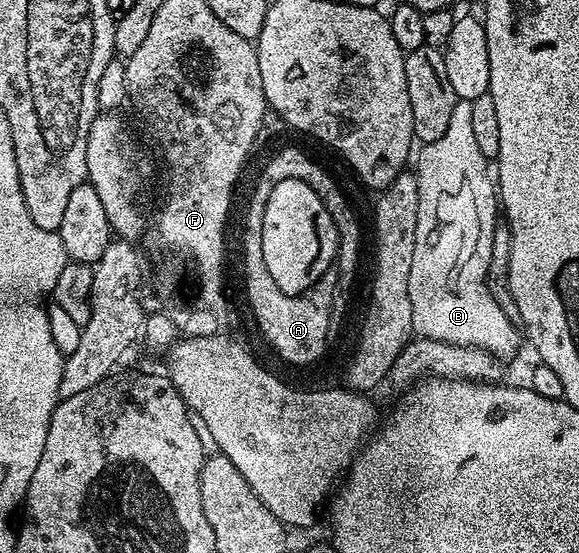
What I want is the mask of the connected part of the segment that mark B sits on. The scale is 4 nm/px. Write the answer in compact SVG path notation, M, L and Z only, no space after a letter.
M467 101L456 102L453 109L453 117L449 117L449 126L445 128L445 133L441 137L437 137L437 141L422 144L423 152L419 155L419 167L417 166L417 185L419 186L419 204L417 205L417 237L413 245L413 269L409 269L409 287L423 287L423 291L419 291L419 295L409 295L409 301L415 299L413 307L413 321L411 322L414 334L425 338L436 339L439 342L452 343L455 346L476 347L479 350L488 351L489 354L497 359L504 361L510 360L509 357L519 347L519 335L521 339L521 331L518 326L512 324L505 317L504 310L493 301L493 293L489 293L489 285L487 284L487 270L491 264L491 248L485 245L485 237L483 241L483 223L479 220L479 207L475 204L475 191L471 188L471 183L467 180L467 159L483 159L481 149L477 149L477 140L473 138L473 128L471 126L471 105Z

